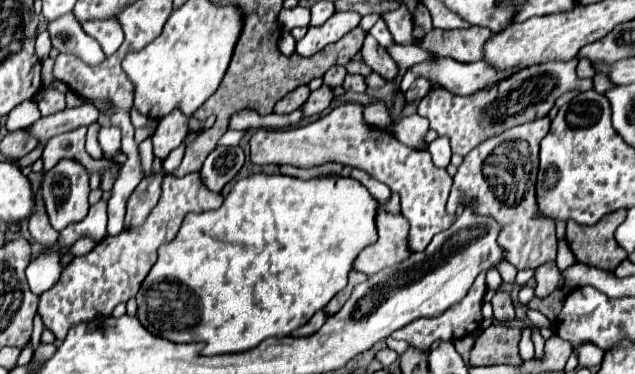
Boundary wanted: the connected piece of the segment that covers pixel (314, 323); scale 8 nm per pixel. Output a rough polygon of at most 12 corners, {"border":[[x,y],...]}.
{"border":[[327,311],[315,313],[297,329],[295,337],[315,333],[329,317]]}

